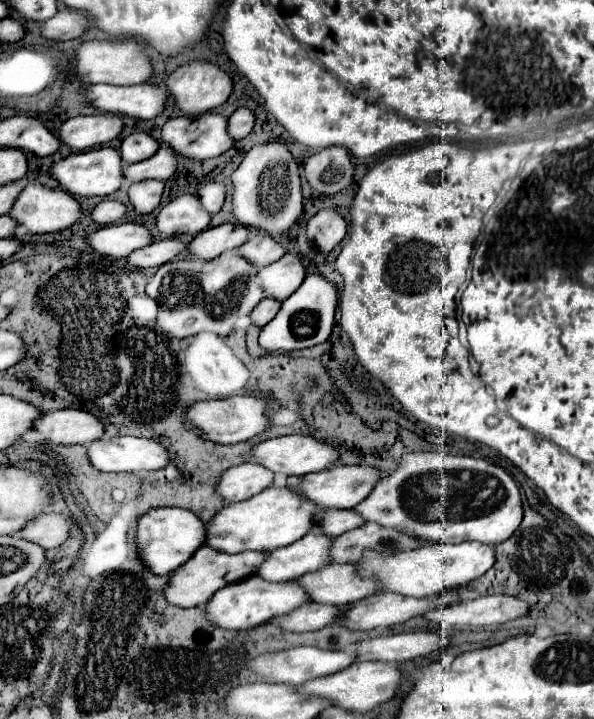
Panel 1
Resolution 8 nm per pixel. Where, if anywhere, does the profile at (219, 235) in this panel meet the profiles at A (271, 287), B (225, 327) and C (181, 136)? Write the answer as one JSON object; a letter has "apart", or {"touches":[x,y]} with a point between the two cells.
{"A":"apart","B":{"touches":[213,258]},"C":"apart"}

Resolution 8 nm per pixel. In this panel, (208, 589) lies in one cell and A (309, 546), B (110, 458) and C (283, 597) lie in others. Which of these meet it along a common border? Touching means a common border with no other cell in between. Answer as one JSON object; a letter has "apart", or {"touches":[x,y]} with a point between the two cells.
{"A":{"touches":[261,562]},"B":"apart","C":{"touches":[228,584]}}

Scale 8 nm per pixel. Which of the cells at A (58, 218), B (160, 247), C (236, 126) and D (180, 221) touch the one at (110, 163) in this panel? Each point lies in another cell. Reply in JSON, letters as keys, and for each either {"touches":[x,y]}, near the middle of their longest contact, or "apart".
{"A":{"touches":[65,192]},"B":"apart","C":"apart","D":"apart"}

